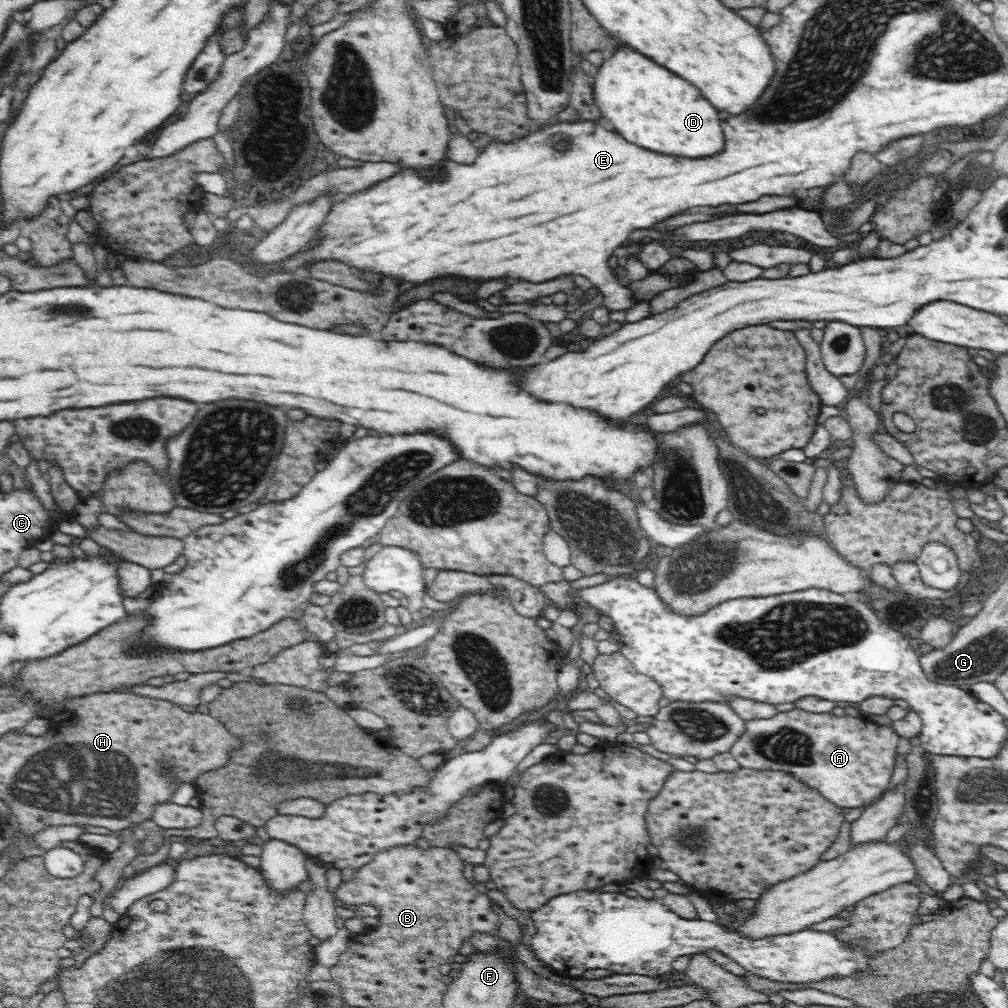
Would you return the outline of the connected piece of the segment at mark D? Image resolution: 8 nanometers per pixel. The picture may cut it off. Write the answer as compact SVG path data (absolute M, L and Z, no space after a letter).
M626 44L615 49L612 56L604 60L592 73L592 94L600 112L610 120L613 129L625 140L644 149L676 157L704 158L714 156L724 148L724 133L717 108L690 82L676 78L671 70L660 66L651 58L629 48Z

